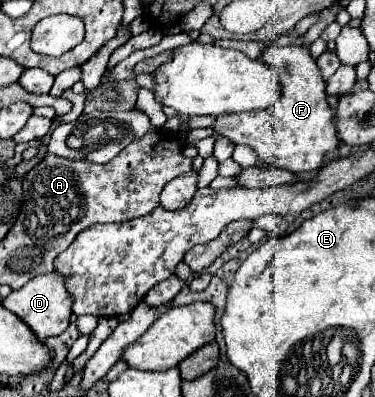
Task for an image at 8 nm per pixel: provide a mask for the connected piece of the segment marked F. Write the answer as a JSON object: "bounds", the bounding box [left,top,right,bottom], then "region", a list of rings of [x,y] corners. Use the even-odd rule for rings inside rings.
{"bounds":[214,45,340,175],"region":[[[270,45],[264,49],[262,57],[278,73],[282,83],[282,97],[262,111],[222,115],[214,123],[214,131],[228,137],[232,143],[250,145],[256,151],[258,161],[272,167],[286,169],[294,175],[316,171],[324,165],[326,153],[338,151],[340,147],[340,137],[334,125],[334,111],[326,101],[326,83],[322,81],[320,67],[310,57],[308,47]]]}

